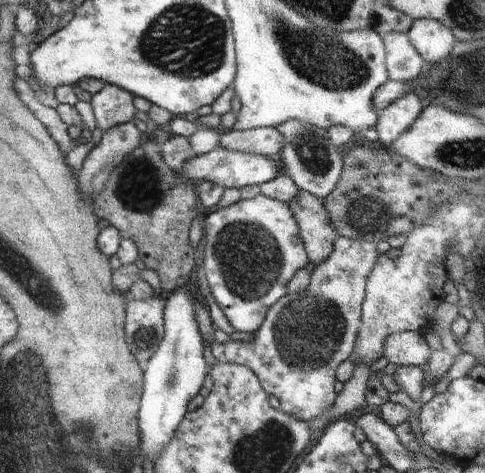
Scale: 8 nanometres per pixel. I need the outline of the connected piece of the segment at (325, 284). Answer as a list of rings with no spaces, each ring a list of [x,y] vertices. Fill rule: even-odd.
[[[339,236],[334,241],[334,251],[325,261],[315,265],[311,272],[311,281],[307,289],[292,291],[282,297],[269,309],[262,327],[253,334],[253,339],[231,340],[228,343],[211,344],[212,354],[217,361],[247,366],[254,370],[261,387],[280,401],[285,413],[309,423],[326,414],[335,399],[335,369],[350,359],[356,347],[360,324],[362,323],[362,305],[366,295],[366,281],[373,271],[375,260],[379,257],[377,244],[363,240],[352,240]]]

